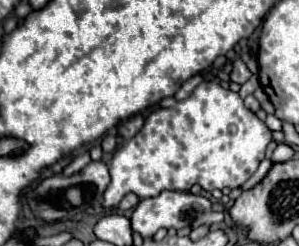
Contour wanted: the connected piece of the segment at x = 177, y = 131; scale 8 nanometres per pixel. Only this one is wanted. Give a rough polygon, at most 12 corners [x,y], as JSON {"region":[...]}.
{"region":[[201,82],[113,154],[121,198],[241,188],[271,130]]}

